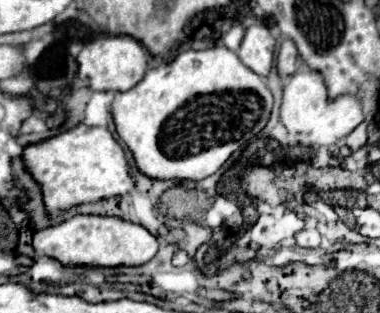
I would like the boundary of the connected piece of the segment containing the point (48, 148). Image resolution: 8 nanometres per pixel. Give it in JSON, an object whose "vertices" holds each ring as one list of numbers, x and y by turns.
{"vertices":[[77,124,75,128,41,140,39,144,25,146,21,150,21,158,25,162,25,170,41,188,49,218,59,216,59,212,65,212,71,206,123,196,133,190,125,152,107,128]]}

